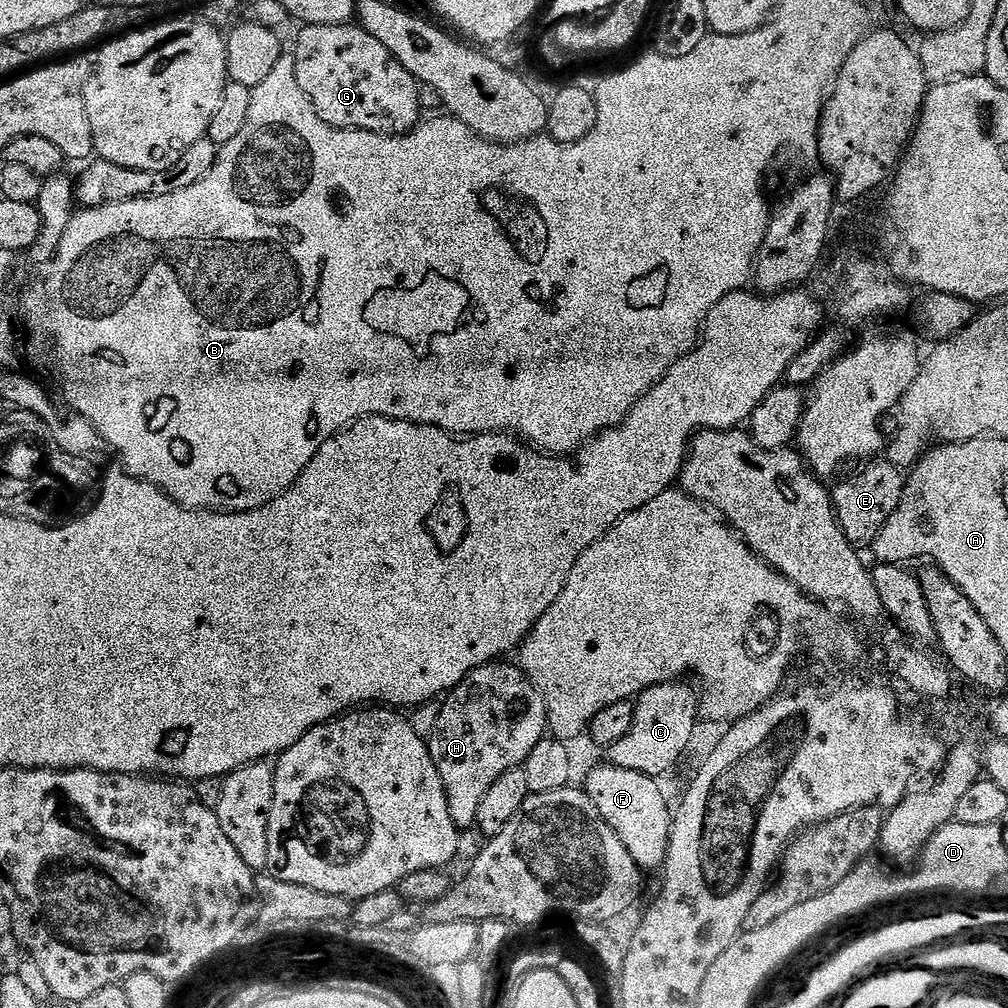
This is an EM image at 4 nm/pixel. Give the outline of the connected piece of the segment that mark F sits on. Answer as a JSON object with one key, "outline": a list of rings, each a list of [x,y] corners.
{"outline":[[[601,763],[601,768],[592,768],[582,783],[582,791],[594,802],[598,814],[622,838],[622,846],[630,850],[630,858],[641,870],[659,869],[668,856],[668,839],[672,833],[673,809],[668,809],[668,800],[660,789],[659,779],[642,774],[638,770],[616,768]]]}

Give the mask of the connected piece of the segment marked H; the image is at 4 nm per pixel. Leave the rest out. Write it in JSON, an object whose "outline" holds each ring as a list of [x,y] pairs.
{"outline":[[[493,662],[491,664],[483,664],[481,668],[475,668],[457,688],[453,688],[451,692],[447,693],[446,699],[440,704],[438,722],[434,722],[434,730],[426,740],[428,749],[430,750],[430,758],[442,778],[442,786],[444,787],[446,802],[450,810],[450,818],[456,823],[457,828],[461,830],[471,829],[475,825],[478,818],[478,806],[482,803],[482,798],[486,798],[486,790],[490,790],[490,786],[494,786],[494,782],[498,782],[498,778],[502,778],[502,774],[521,767],[524,759],[530,754],[530,750],[534,750],[534,746],[538,746],[538,742],[545,739],[548,732],[548,711],[546,710],[546,702],[542,698],[542,694],[532,685],[532,681],[524,673],[523,668],[517,666],[515,663],[512,663],[513,665],[504,663]]]}

